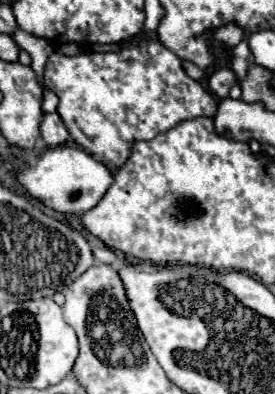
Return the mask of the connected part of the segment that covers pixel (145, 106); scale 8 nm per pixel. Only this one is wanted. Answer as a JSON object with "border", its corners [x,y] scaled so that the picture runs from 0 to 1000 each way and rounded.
{"border":[[[531,99],[495,119],[444,124],[436,135],[298,135],[240,145],[189,135],[160,175],[160,216],[211,241],[211,287],[255,348],[305,373],[327,393],[385,404],[415,424],[444,424],[480,383],[480,358],[560,353],[575,338],[640,322],[655,307],[713,297],[771,297],[793,251],[749,221],[691,201],[655,160],[655,145],[596,119],[575,99]]]}

